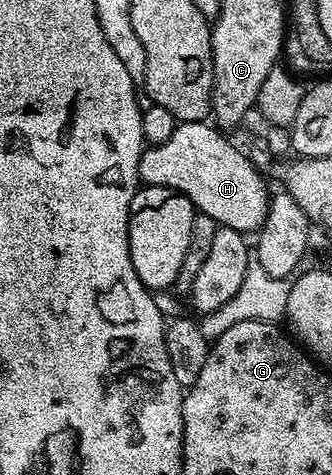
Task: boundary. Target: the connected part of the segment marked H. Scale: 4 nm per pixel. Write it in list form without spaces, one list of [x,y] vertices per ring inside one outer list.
[[[206,120],[179,122],[168,140],[143,149],[138,177],[142,186],[172,188],[186,194],[197,213],[212,216],[219,226],[257,232],[261,230],[270,207],[266,182],[258,175],[261,174],[259,167],[225,137],[229,138],[217,125]]]

